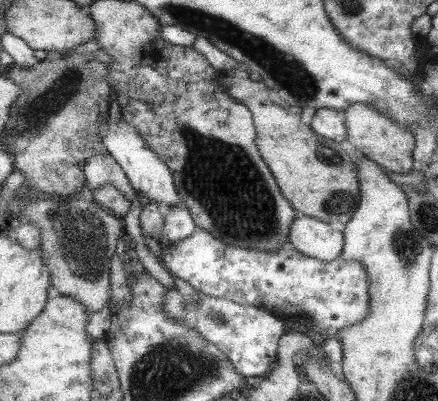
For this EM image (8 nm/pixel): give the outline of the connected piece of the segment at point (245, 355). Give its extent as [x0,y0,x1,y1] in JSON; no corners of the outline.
[165,288,283,380]

